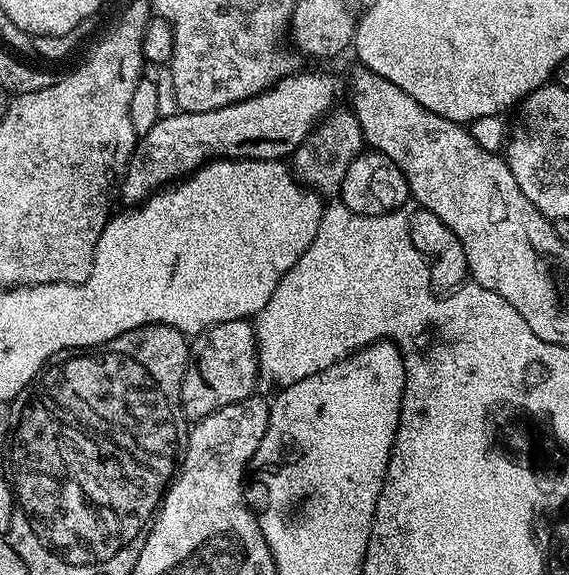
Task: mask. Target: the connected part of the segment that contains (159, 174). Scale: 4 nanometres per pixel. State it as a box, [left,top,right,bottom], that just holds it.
[120,70,344,204]

